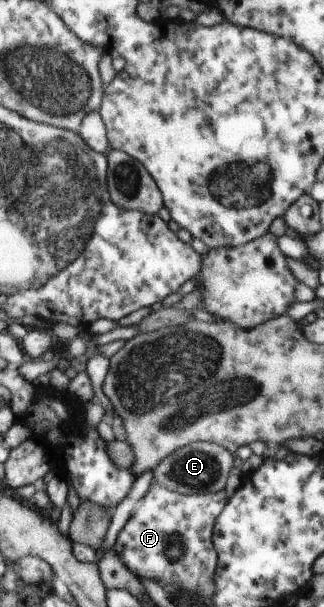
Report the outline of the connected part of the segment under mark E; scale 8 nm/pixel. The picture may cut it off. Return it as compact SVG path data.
M194 441L178 447L154 466L154 476L165 489L185 494L215 493L224 490L226 477L232 468L232 454L222 446L204 441Z

